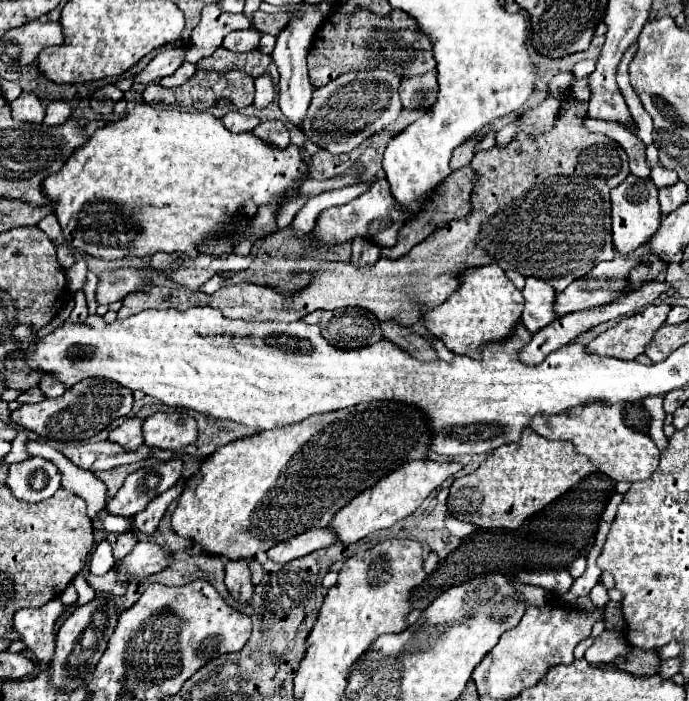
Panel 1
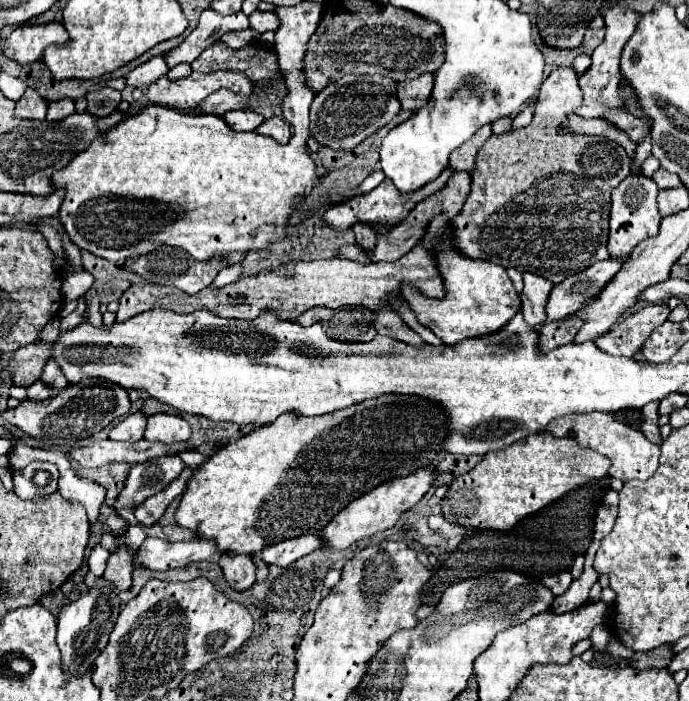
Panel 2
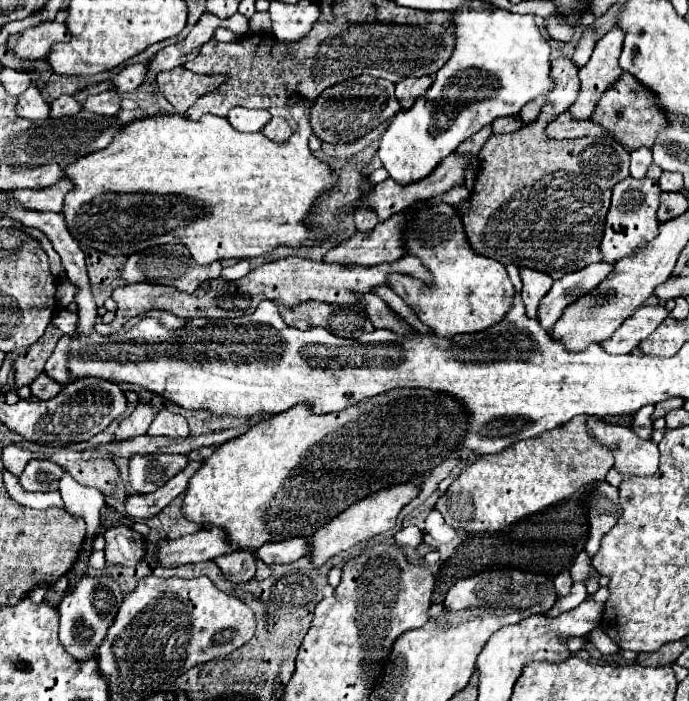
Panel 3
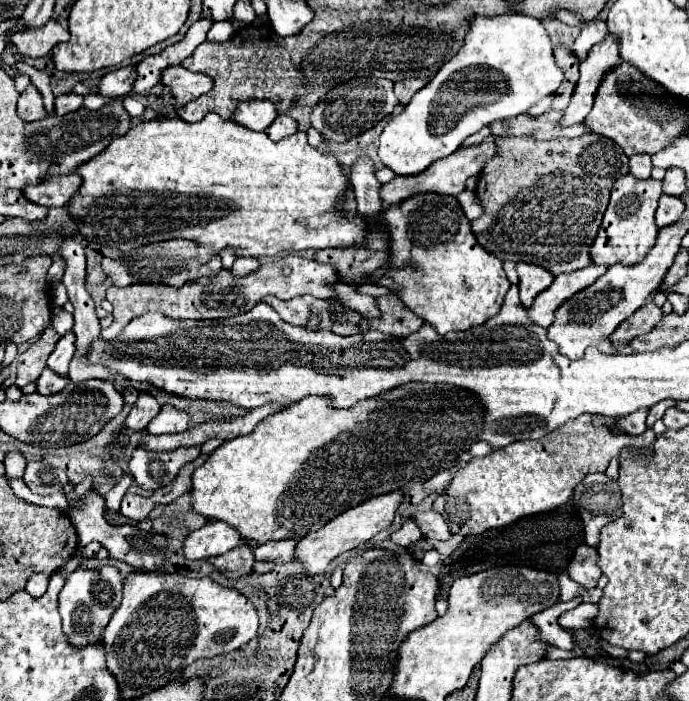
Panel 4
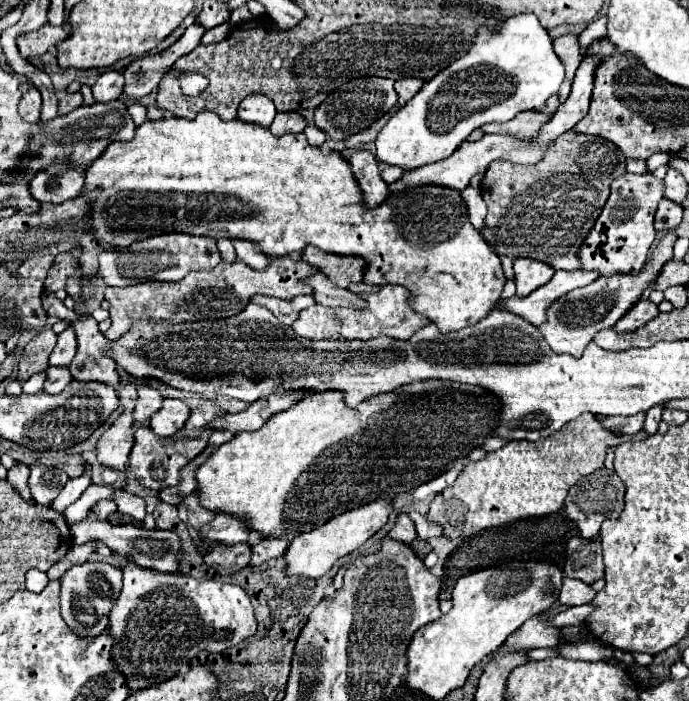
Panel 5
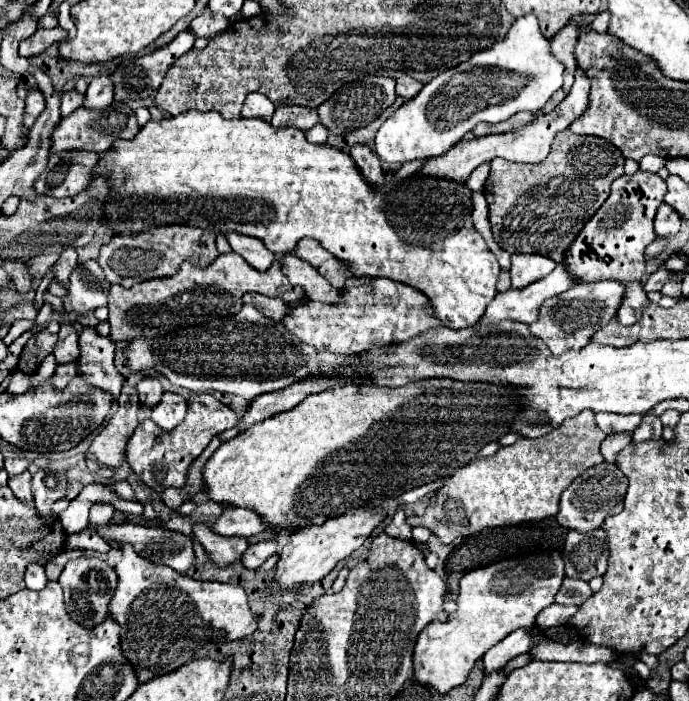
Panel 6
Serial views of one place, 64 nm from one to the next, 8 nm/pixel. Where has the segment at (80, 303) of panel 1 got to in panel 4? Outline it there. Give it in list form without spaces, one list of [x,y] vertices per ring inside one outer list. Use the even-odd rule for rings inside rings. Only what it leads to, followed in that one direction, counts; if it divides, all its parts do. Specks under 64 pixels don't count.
[[[58,310],[58,312],[54,314],[54,330],[56,330],[60,336],[72,330],[72,322],[74,322],[74,320],[72,320],[72,314],[66,312],[66,310]]]

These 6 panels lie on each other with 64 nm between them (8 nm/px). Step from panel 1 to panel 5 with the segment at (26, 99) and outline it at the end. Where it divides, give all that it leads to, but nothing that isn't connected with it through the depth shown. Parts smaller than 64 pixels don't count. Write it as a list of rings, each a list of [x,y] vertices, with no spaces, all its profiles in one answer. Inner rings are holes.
[[[30,88],[22,100],[20,100],[20,116],[22,120],[34,124],[38,122],[40,118],[40,106],[42,106],[42,98],[40,98],[40,92],[36,88]]]

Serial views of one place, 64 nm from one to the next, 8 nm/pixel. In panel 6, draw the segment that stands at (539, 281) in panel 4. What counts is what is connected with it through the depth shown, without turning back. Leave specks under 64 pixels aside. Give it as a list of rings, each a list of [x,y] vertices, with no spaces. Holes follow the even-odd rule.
[[[512,256],[512,266],[510,266],[510,278],[514,288],[524,288],[544,276],[548,276],[556,268],[554,260],[548,256]]]

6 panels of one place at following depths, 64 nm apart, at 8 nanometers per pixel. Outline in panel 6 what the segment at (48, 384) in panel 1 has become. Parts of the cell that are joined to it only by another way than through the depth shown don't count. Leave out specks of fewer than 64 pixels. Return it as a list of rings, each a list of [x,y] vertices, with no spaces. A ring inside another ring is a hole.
[[[60,320],[60,332],[58,332],[58,344],[54,346],[54,356],[58,364],[74,362],[78,360],[78,332],[74,324]]]

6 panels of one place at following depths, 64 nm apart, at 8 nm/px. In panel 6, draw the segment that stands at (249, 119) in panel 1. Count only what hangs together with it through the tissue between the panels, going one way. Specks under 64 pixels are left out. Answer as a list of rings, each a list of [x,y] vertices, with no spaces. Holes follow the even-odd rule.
[[[248,94],[242,106],[242,116],[244,118],[264,118],[270,120],[274,114],[276,106],[262,94]]]

